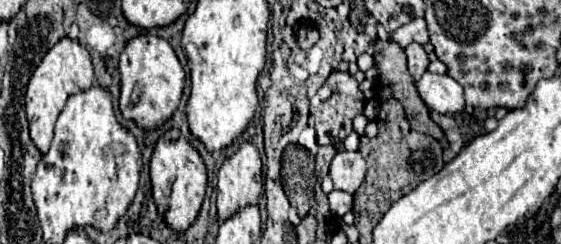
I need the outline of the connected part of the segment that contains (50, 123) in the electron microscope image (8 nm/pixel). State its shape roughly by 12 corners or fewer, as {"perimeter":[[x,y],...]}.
{"perimeter":[[62,38],[26,90],[30,138],[50,148],[72,94],[94,84],[90,54]]}

